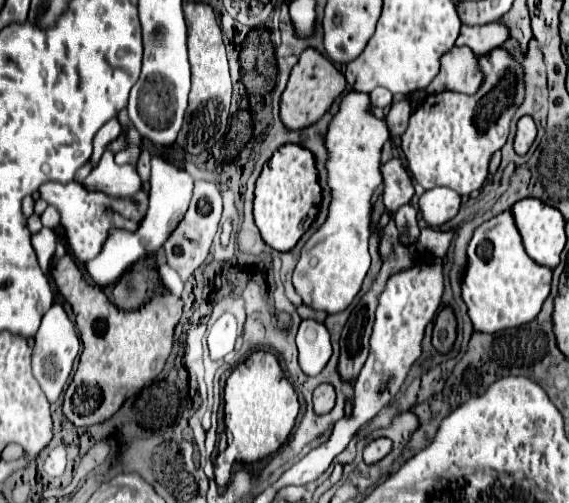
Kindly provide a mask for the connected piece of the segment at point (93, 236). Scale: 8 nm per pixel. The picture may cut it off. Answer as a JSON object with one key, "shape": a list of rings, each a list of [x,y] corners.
{"shape":[[[45,182],[39,186],[39,194],[47,204],[57,206],[69,248],[71,248],[73,256],[83,264],[93,260],[93,256],[97,256],[101,252],[101,242],[105,242],[105,234],[109,232],[109,228],[117,226],[117,228],[125,228],[125,230],[137,230],[137,226],[141,224],[141,220],[145,218],[145,212],[147,212],[147,194],[145,192],[139,192],[133,200],[129,200],[129,198],[119,200],[119,198],[111,198],[101,192],[89,192],[79,182],[69,182],[69,184]]]}

